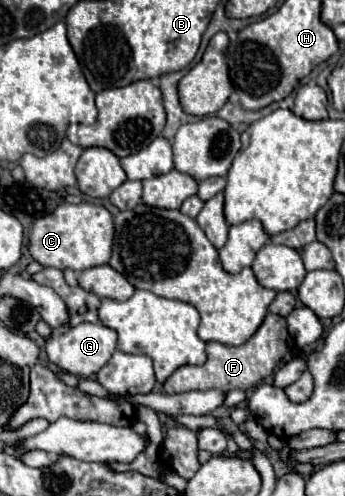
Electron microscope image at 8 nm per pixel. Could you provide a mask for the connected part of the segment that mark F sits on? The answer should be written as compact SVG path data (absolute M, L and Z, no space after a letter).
M268 313L260 329L242 345L228 347L222 343L206 343L206 355L208 361L204 365L182 365L176 369L168 381L164 383L166 393L184 393L190 389L220 389L220 391L232 391L232 389L250 389L264 377L272 375L276 365L282 361L282 357L290 351L288 345L288 331L286 331L286 319Z

